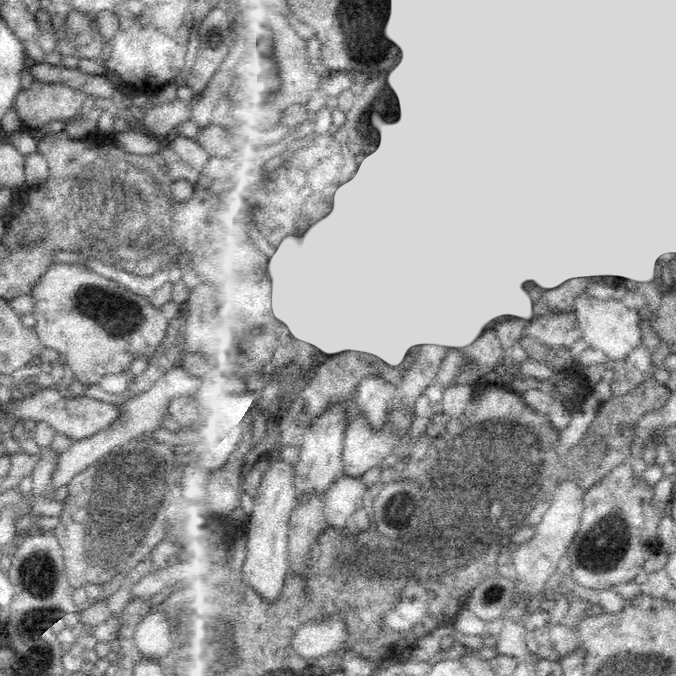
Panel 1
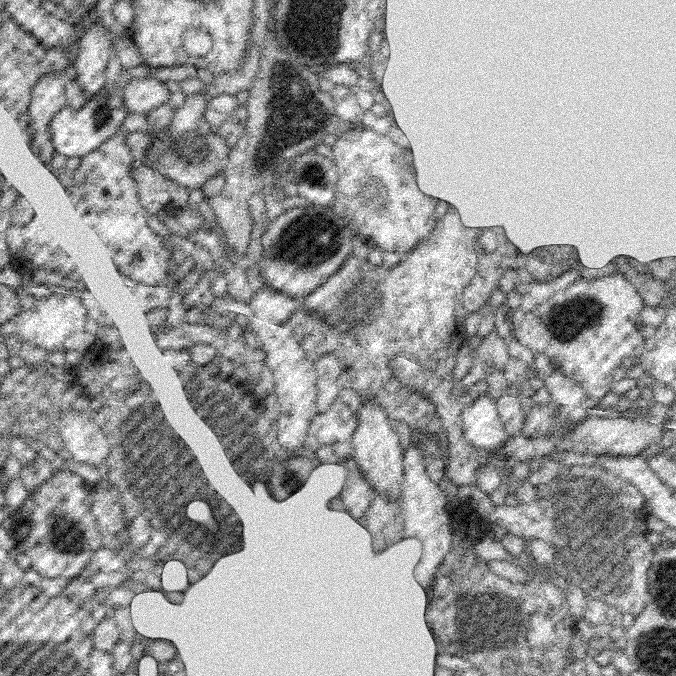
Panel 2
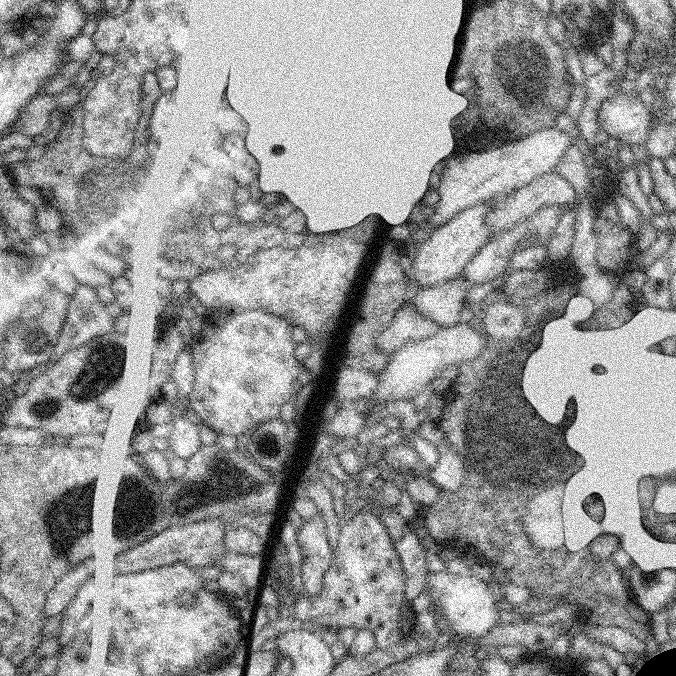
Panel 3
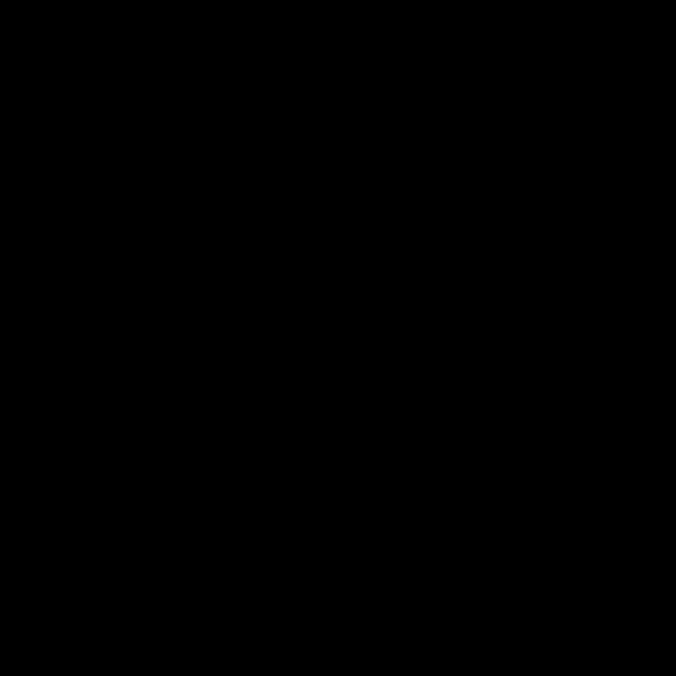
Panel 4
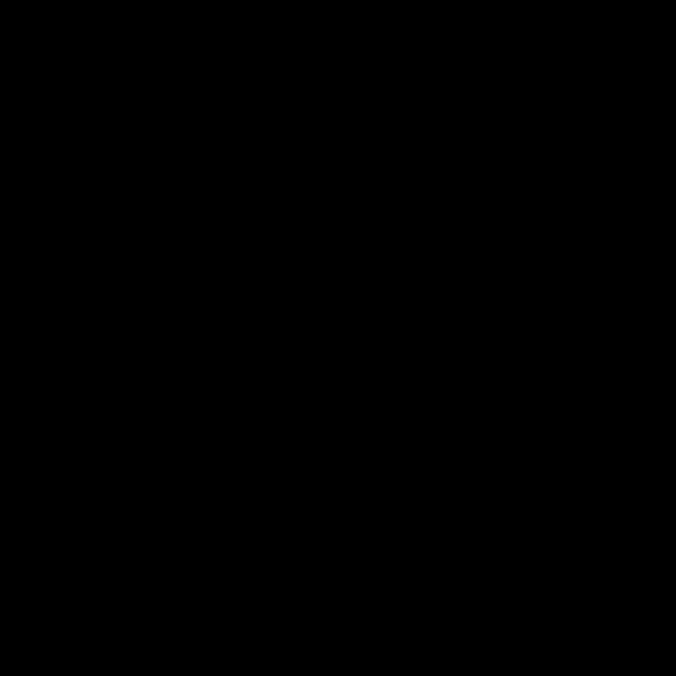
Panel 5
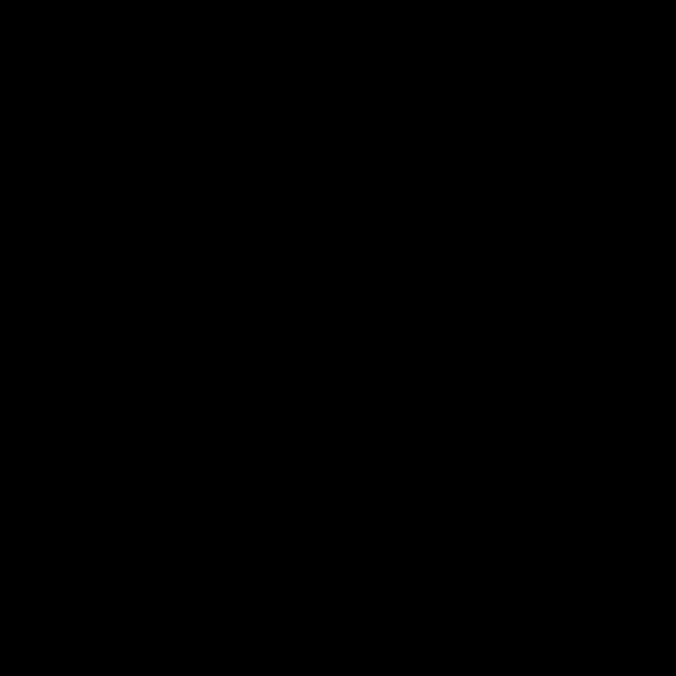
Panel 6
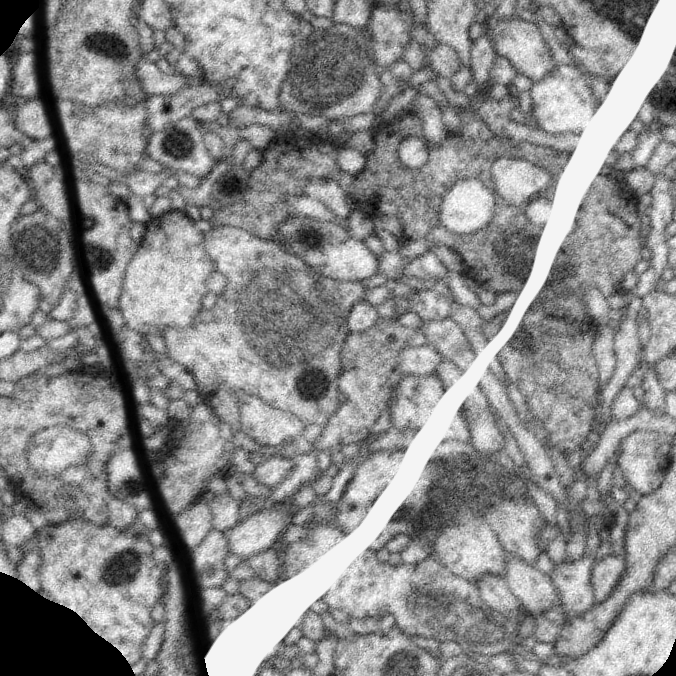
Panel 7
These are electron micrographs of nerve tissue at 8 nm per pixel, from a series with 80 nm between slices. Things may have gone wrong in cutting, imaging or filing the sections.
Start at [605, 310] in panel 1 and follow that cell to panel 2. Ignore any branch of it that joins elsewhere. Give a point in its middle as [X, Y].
[47, 327]

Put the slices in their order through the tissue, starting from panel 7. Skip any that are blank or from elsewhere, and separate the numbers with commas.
7, 3, 2, 1

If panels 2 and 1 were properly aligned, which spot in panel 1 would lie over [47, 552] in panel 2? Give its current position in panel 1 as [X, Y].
[622, 564]

